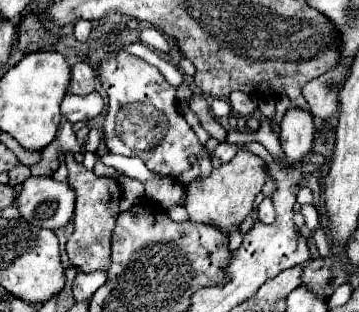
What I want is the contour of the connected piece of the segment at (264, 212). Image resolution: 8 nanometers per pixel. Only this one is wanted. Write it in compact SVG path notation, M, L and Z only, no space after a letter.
M269 197L263 199L259 205L259 221L261 223L273 223L275 221L275 211L273 211L273 201Z

